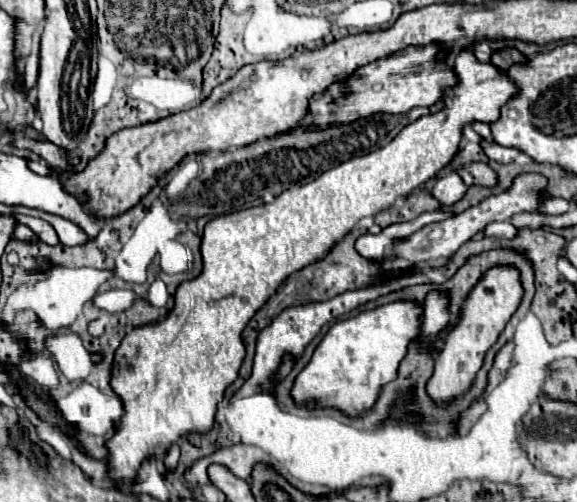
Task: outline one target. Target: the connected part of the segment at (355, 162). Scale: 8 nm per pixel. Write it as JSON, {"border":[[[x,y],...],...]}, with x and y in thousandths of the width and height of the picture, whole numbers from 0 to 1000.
{"border":[[[815,92],[809,100],[801,100],[790,108],[787,139],[790,139],[797,163],[794,163],[794,171],[787,171],[783,191],[773,195],[773,211],[769,211],[769,219],[763,219],[759,227],[738,227],[738,231],[724,235],[721,243],[700,251],[697,263],[693,263],[679,283],[672,283],[669,291],[662,291],[662,295],[655,295],[655,299],[648,299],[648,303],[641,303],[641,307],[634,307],[634,311],[620,311],[620,315],[610,315],[610,319],[603,319],[603,323],[593,323],[589,331],[572,335],[568,343],[562,343],[558,351],[551,351],[548,359],[541,359],[541,363],[534,363],[534,367],[527,367],[527,371],[499,375],[499,378],[492,378],[489,386],[482,386],[482,390],[475,394],[475,402],[468,402],[468,406],[454,406],[454,410],[444,410],[444,414],[426,414],[426,418],[416,418],[416,422],[406,422],[406,426],[378,430],[378,434],[367,434],[367,438],[354,450],[354,470],[350,470],[350,490],[347,490],[347,498],[350,498],[350,542],[347,542],[347,550],[340,550],[336,558],[322,558],[322,562],[315,562],[315,566],[308,570],[305,590],[302,590],[302,594],[305,594],[305,606],[302,606],[298,622],[288,629],[288,637],[281,637],[281,641],[274,641],[274,645],[267,645],[267,649],[256,645],[256,649],[232,653],[225,665],[218,665],[218,673],[215,673],[211,685],[208,685],[208,693],[201,697],[198,741],[194,741],[191,765],[194,765],[198,781],[211,793],[218,821],[215,821],[215,829],[211,829],[211,837],[208,837],[208,849],[205,849],[205,857],[201,857],[201,869],[194,869],[194,873],[184,880],[184,888],[187,888],[187,896],[191,896],[191,940],[187,940],[191,952],[198,952],[198,956],[215,956],[215,960],[229,960],[229,956],[236,952],[236,940],[239,940],[239,932],[243,932],[243,924],[246,924],[250,912],[256,912],[256,908],[263,908],[263,904],[288,904],[291,888],[302,884],[312,869],[319,869],[319,865],[326,865],[326,861],[360,861],[360,857],[367,853],[367,845],[371,845],[374,805],[385,797],[385,785],[388,785],[392,769],[409,757],[412,733],[416,733],[419,713],[423,713],[423,705],[426,705],[426,701],[423,701],[419,673],[416,673],[416,669],[419,669],[419,657],[423,657],[423,649],[430,645],[430,637],[444,625],[444,618],[478,582],[478,574],[482,574],[506,542],[534,530],[537,522],[544,522],[544,514],[558,514],[558,506],[568,506],[568,498],[579,490],[579,482],[589,478],[589,474],[596,474],[600,462],[610,458],[610,454],[620,446],[624,434],[631,434],[631,430],[648,430],[648,426],[655,426],[659,418],[676,414],[676,410],[686,402],[686,394],[707,390],[707,386],[718,382],[724,371],[731,371],[738,359],[752,355],[756,343],[763,343],[763,339],[783,319],[783,311],[797,299],[801,255],[804,255],[808,247],[815,247],[818,239],[832,239],[832,243],[849,247],[849,243],[856,243],[856,235],[863,235],[863,219],[891,191],[891,167],[877,155],[877,143],[873,143],[873,139],[867,139],[867,135],[846,127],[846,124],[842,124],[842,127],[832,127],[832,124],[821,116],[820,102],[821,94]]]}

